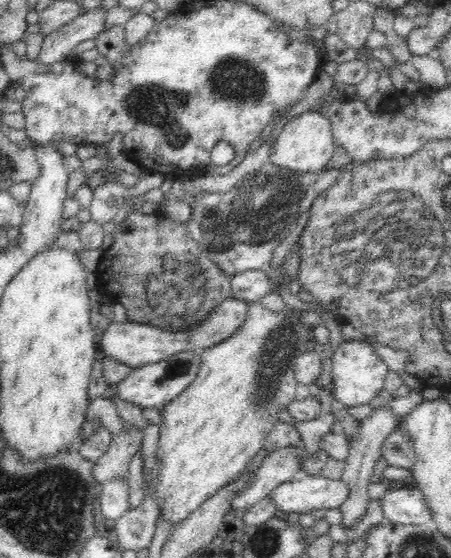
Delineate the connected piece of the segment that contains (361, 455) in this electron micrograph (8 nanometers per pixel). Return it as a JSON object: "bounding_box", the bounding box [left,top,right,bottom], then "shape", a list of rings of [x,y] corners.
{"bounding_box":[338,408,402,530],"shape":[[[381,408],[374,410],[366,419],[362,419],[358,438],[355,441],[349,441],[350,451],[343,471],[343,479],[348,486],[348,497],[338,507],[340,514],[342,514],[339,523],[342,528],[350,528],[351,530],[362,519],[366,510],[372,510],[372,505],[369,503],[372,498],[368,494],[368,485],[371,484],[370,477],[373,476],[372,469],[374,469],[376,461],[380,459],[382,441],[396,429],[402,429],[402,419],[394,415],[390,408]]]}

